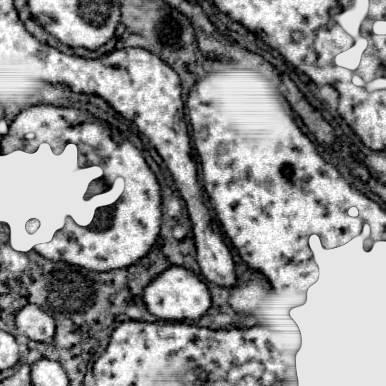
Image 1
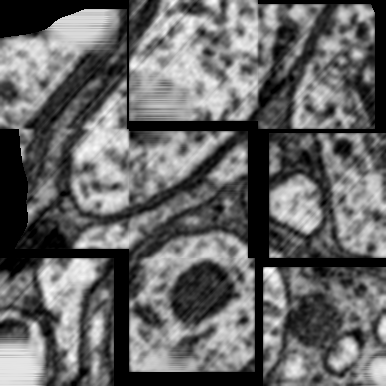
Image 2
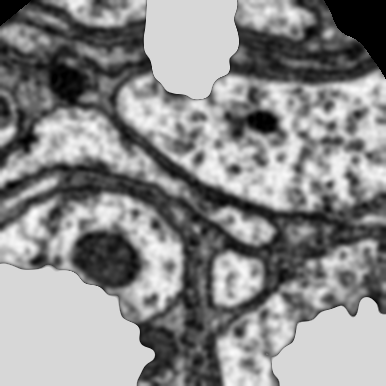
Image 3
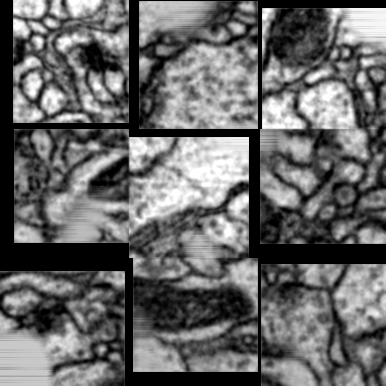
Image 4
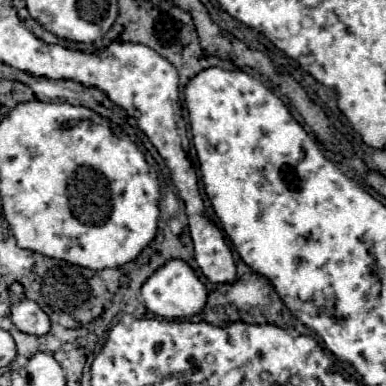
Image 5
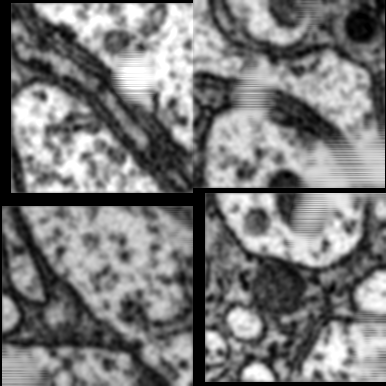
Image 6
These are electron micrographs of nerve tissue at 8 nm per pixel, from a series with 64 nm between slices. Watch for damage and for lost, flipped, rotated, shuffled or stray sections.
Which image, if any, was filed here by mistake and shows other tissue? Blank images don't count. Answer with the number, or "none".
4

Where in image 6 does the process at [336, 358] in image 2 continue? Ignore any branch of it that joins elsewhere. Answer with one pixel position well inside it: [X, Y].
[246, 325]

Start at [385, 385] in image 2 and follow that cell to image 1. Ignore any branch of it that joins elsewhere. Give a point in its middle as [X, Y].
[0, 349]

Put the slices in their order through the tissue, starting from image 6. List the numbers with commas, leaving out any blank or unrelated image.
6, 1, 5, 3, 2

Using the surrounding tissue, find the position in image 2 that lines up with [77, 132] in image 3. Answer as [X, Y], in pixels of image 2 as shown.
[70, 267]

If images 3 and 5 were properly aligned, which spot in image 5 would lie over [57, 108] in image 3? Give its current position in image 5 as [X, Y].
[142, 41]

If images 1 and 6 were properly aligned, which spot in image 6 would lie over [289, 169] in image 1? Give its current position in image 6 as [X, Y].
[107, 172]

